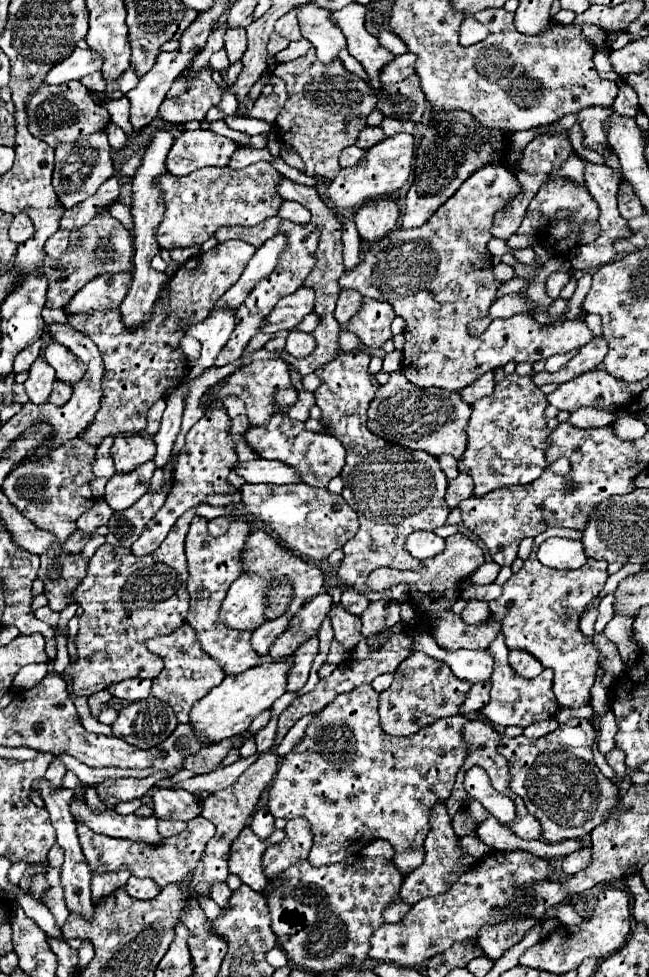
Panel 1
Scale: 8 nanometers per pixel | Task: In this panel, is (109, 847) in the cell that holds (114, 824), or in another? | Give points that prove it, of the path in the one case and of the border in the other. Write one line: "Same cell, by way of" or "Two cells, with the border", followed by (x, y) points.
Two cells, with the border (77, 823), (86, 824), (93, 832), (103, 836), (132, 840), (134, 843), (145, 843), (152, 847), (163, 845), (164, 839)

